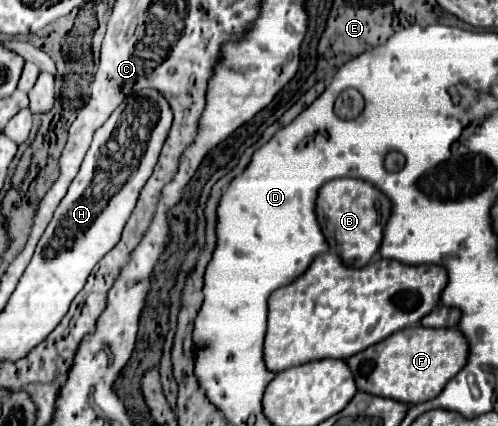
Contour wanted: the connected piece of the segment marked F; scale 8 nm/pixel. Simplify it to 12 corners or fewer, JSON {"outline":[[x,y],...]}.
{"outline":[[417,324],[349,356],[359,392],[419,404],[465,366],[457,328]]}

